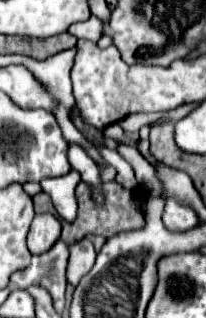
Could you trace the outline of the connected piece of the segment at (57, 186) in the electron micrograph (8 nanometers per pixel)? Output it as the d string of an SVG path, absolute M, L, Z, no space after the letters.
M71 170L65 176L59 178L47 178L45 182L41 182L43 192L47 192L53 198L53 206L59 212L59 216L63 216L65 220L69 220L69 198L73 196L75 186L81 182L81 176L77 174L77 170Z

